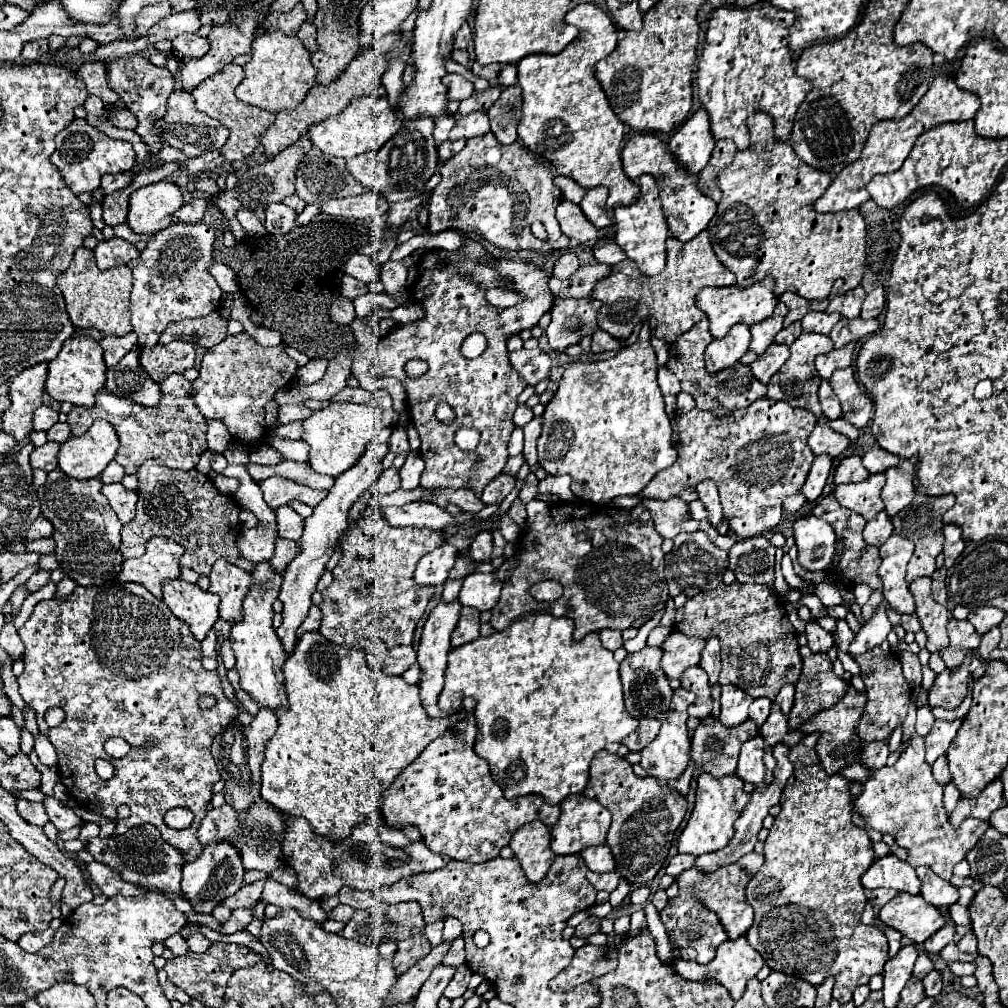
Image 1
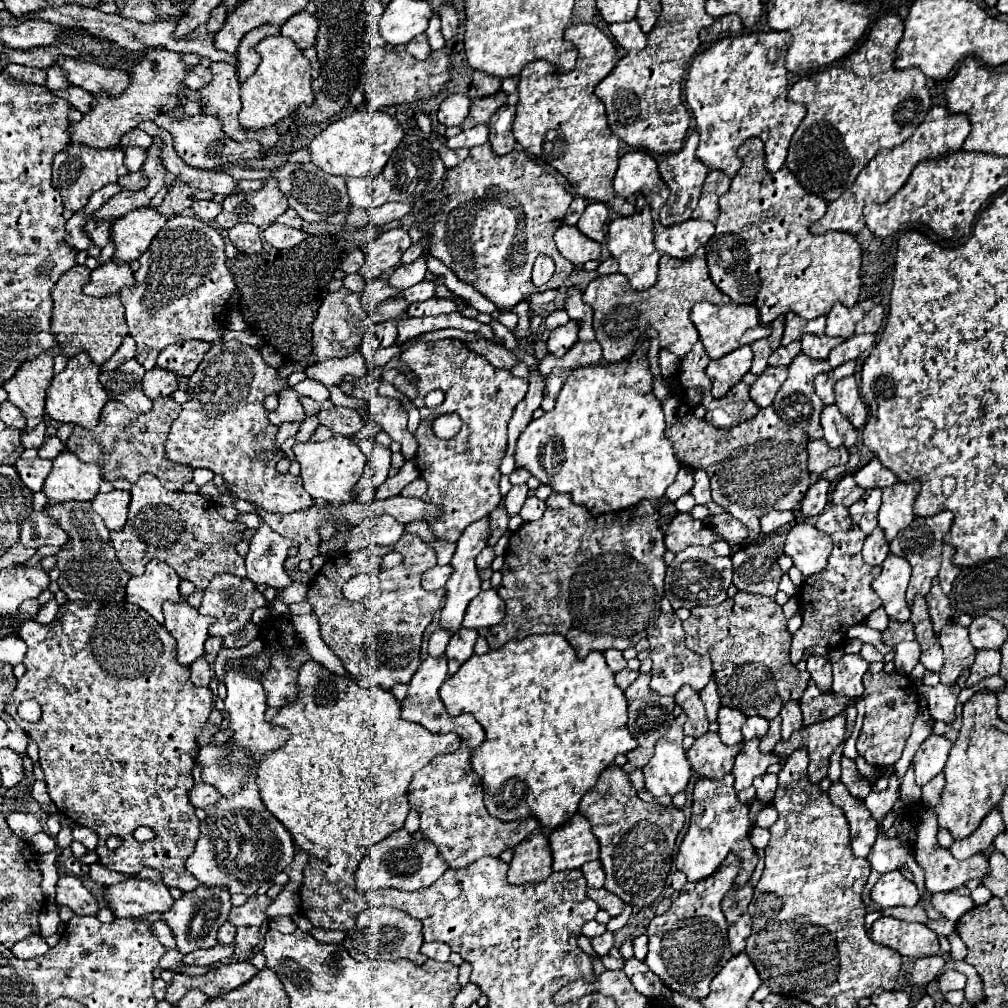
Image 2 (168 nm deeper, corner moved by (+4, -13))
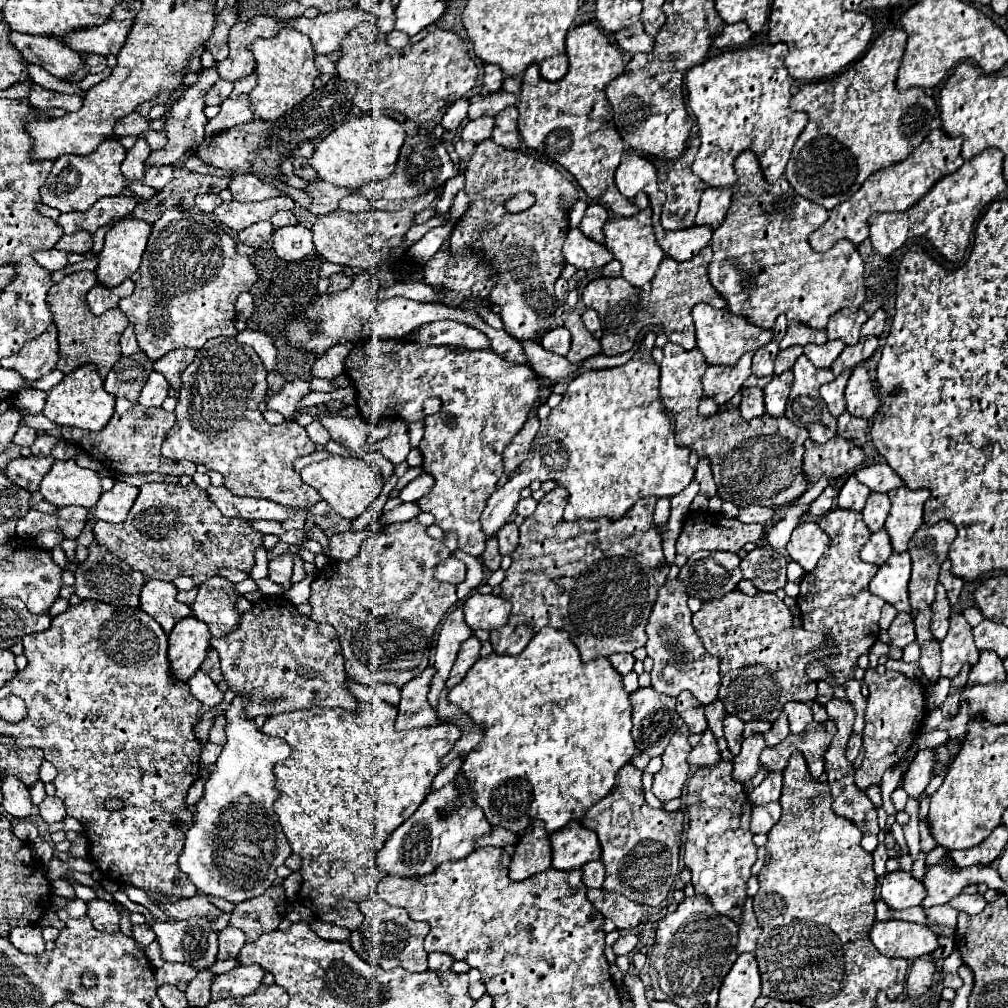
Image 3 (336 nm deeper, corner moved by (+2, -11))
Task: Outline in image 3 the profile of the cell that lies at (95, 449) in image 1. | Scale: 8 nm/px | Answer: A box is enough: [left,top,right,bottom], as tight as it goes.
[40,460,102,508]

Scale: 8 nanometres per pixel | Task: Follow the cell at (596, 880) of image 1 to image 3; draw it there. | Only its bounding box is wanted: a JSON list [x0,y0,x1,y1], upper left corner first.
[586,888,646,930]

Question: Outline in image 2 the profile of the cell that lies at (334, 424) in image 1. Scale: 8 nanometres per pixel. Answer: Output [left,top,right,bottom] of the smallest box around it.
[294,438,364,504]

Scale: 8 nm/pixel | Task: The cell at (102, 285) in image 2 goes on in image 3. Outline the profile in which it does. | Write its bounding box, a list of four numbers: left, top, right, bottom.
[88,278,134,314]

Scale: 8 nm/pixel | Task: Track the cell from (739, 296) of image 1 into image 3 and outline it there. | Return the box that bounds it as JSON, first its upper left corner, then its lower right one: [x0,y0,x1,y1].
[692,304,772,366]

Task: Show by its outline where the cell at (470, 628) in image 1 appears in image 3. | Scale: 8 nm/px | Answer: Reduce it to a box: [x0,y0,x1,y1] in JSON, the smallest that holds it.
[446,636,480,688]

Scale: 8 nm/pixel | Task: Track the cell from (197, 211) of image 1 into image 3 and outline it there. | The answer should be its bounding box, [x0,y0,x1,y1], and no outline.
[196,194,222,214]

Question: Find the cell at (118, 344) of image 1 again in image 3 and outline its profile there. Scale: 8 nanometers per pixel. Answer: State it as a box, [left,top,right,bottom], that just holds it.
[120,326,140,356]

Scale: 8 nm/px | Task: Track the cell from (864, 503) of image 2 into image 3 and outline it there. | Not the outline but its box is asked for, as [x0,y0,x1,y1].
[862,492,890,532]

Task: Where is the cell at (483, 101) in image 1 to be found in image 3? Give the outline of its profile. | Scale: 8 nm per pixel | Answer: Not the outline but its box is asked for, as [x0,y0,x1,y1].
[468,90,516,120]

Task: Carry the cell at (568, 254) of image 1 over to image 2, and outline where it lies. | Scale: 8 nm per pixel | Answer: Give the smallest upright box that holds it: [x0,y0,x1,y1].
[566,288,594,342]

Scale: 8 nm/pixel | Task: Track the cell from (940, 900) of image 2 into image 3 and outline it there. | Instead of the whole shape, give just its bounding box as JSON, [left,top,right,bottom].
[948,894,986,914]

